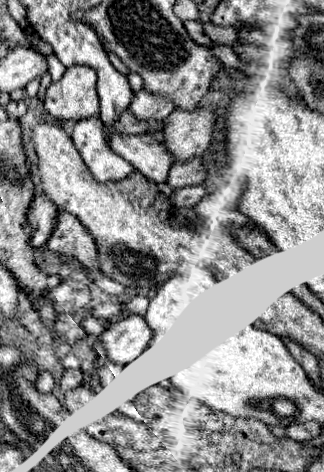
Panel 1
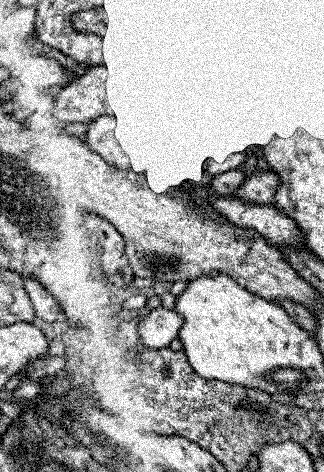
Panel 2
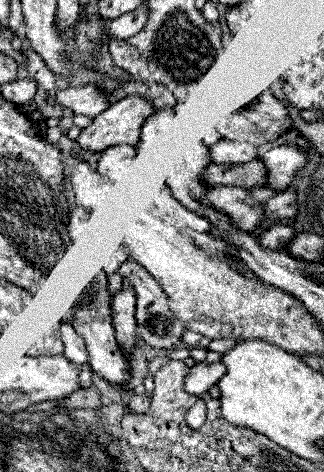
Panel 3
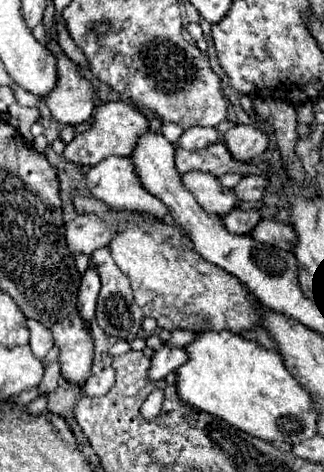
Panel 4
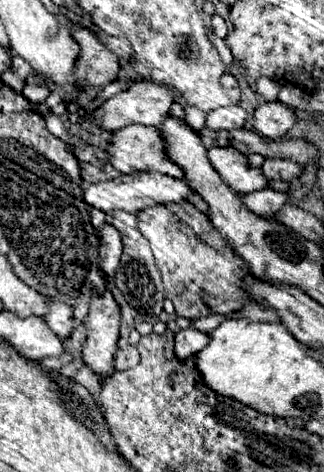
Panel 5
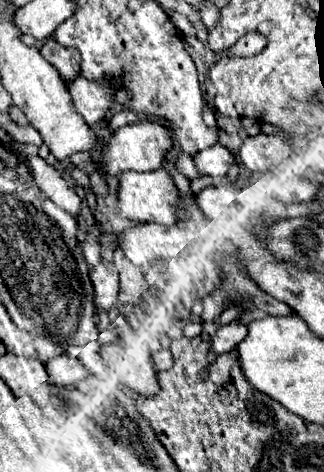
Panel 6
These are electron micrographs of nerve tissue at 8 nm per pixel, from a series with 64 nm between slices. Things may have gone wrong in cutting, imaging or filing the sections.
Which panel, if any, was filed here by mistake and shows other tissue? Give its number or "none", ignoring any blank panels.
none

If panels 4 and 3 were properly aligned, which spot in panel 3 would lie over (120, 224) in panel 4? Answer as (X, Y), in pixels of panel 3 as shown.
(158, 234)

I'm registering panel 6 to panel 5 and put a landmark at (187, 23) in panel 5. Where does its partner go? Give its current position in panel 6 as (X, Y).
(170, 53)

